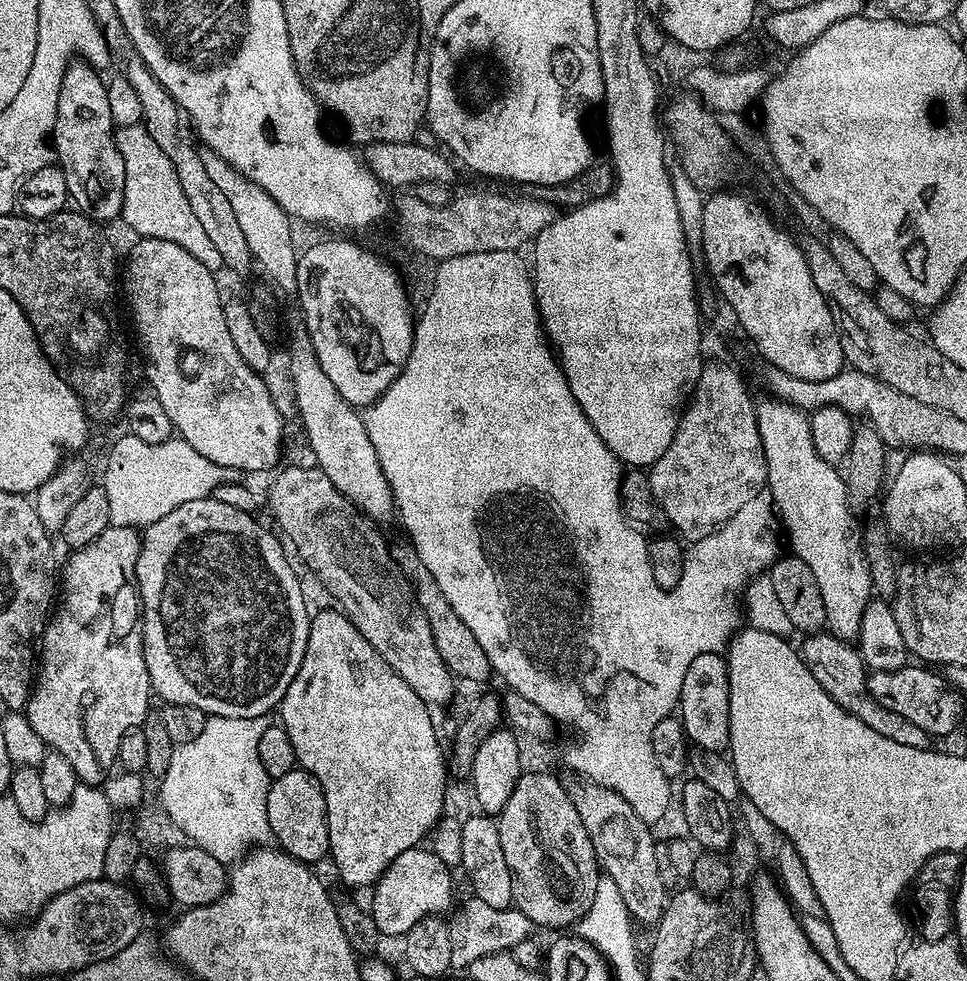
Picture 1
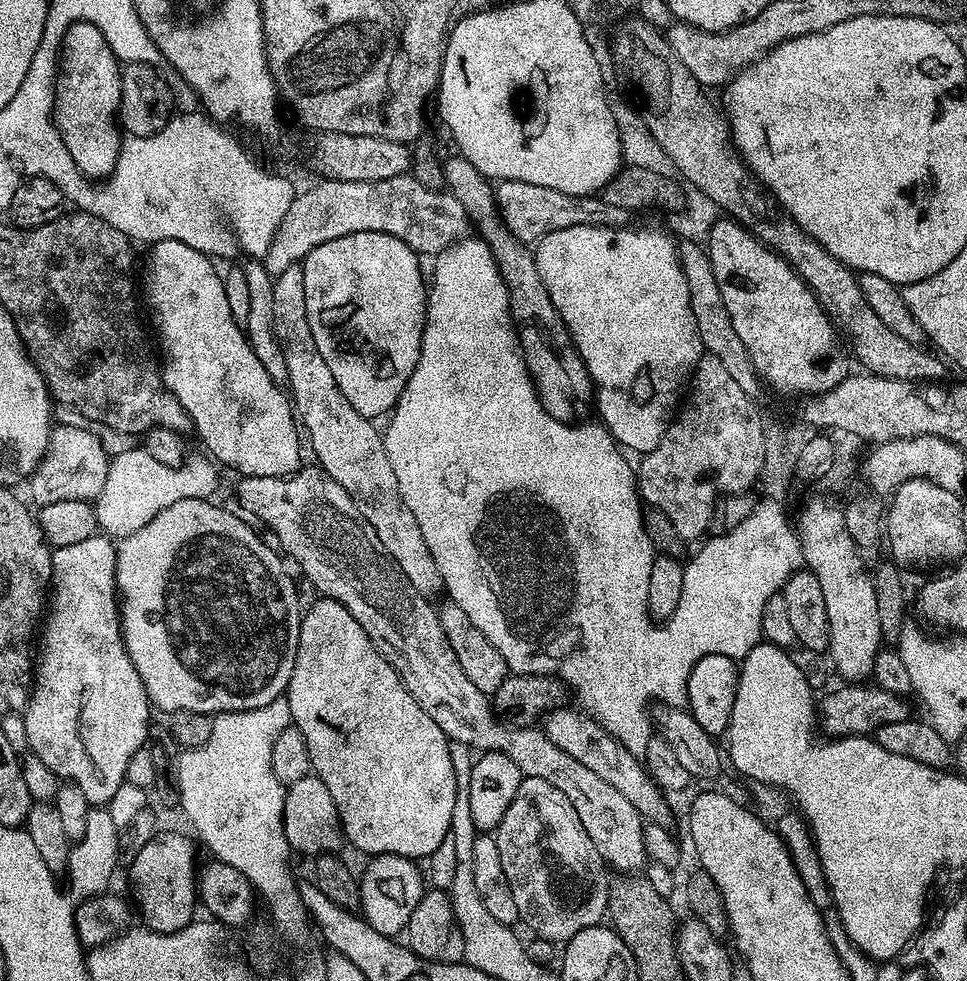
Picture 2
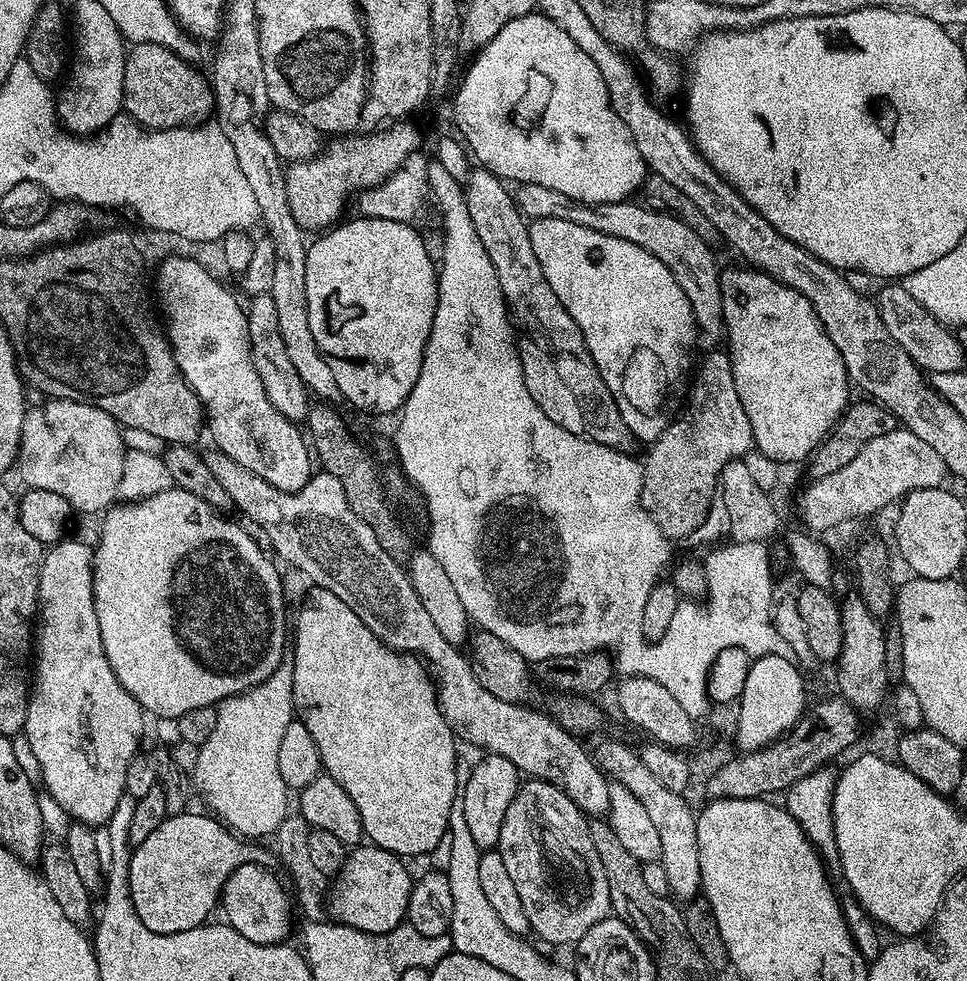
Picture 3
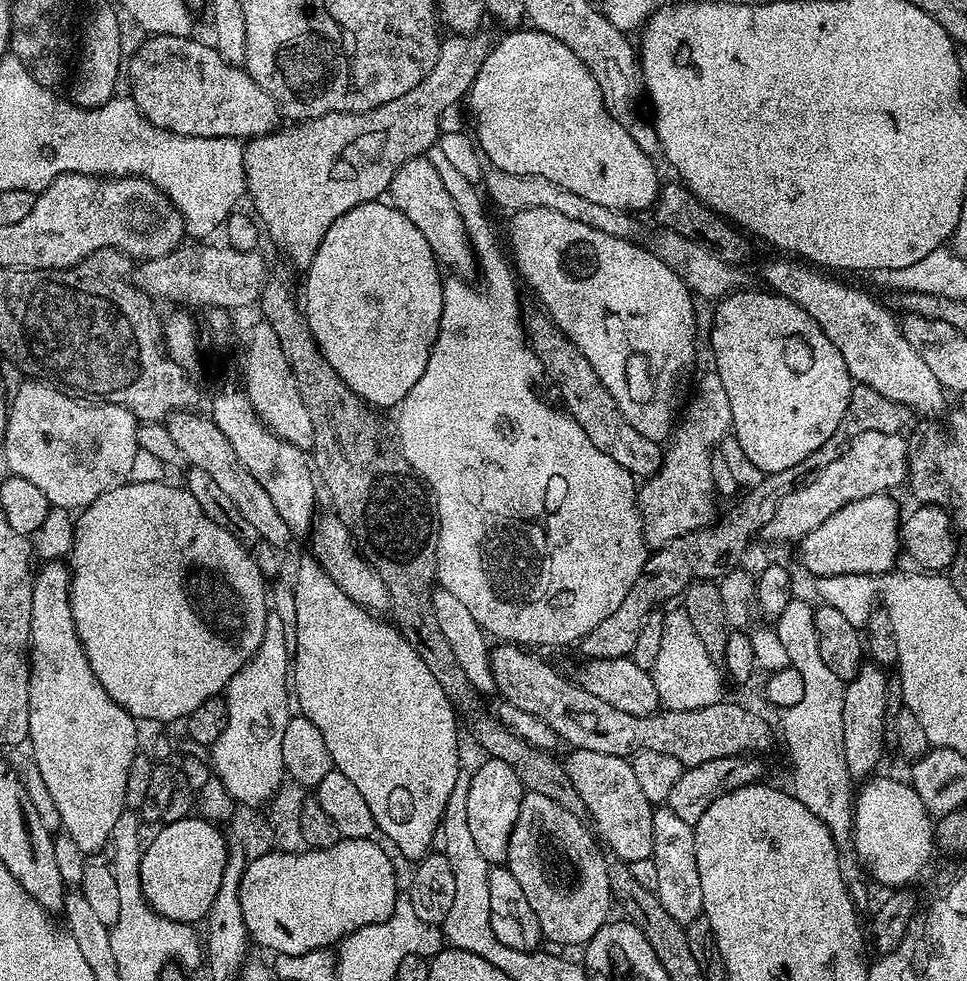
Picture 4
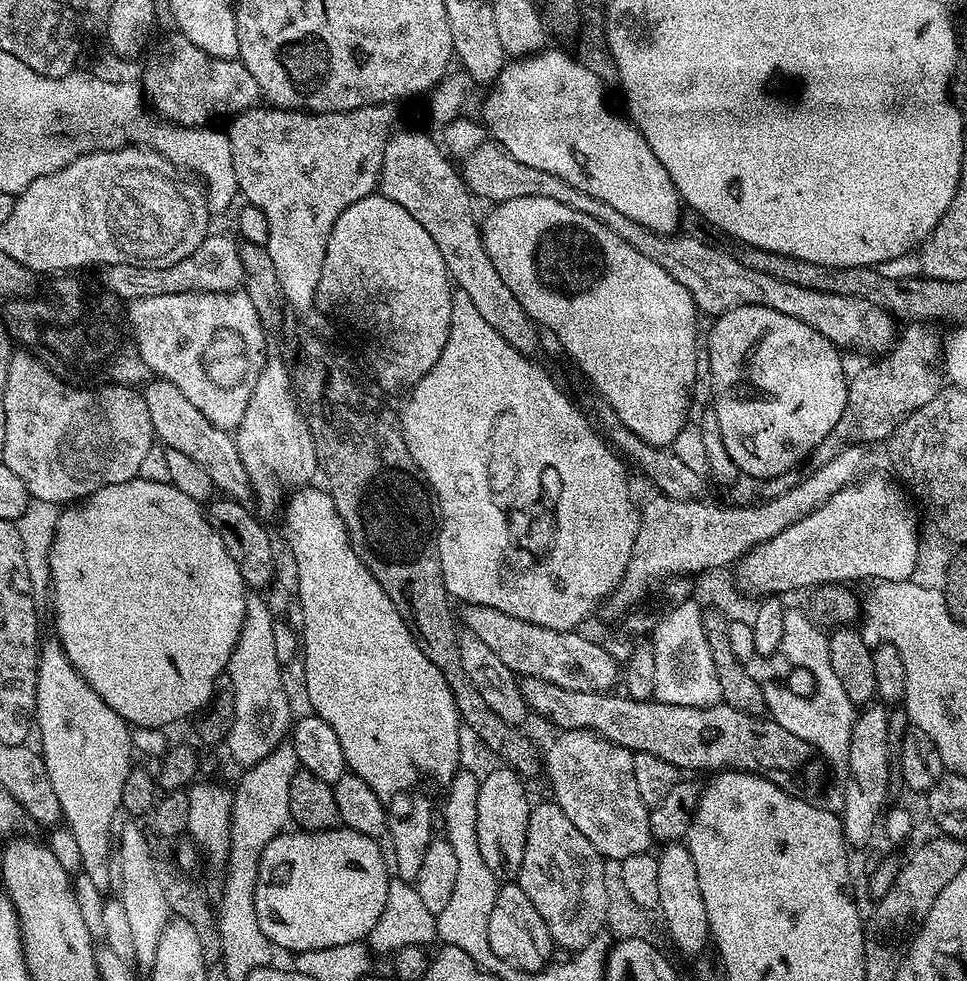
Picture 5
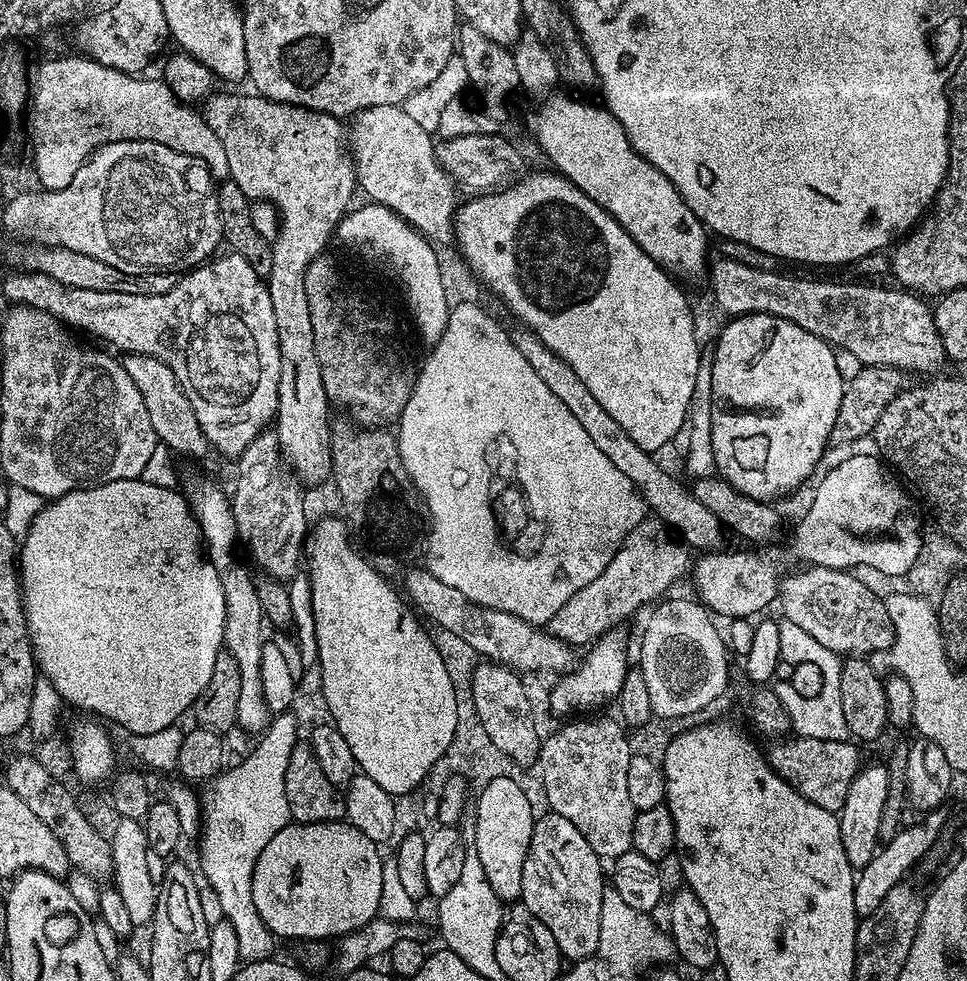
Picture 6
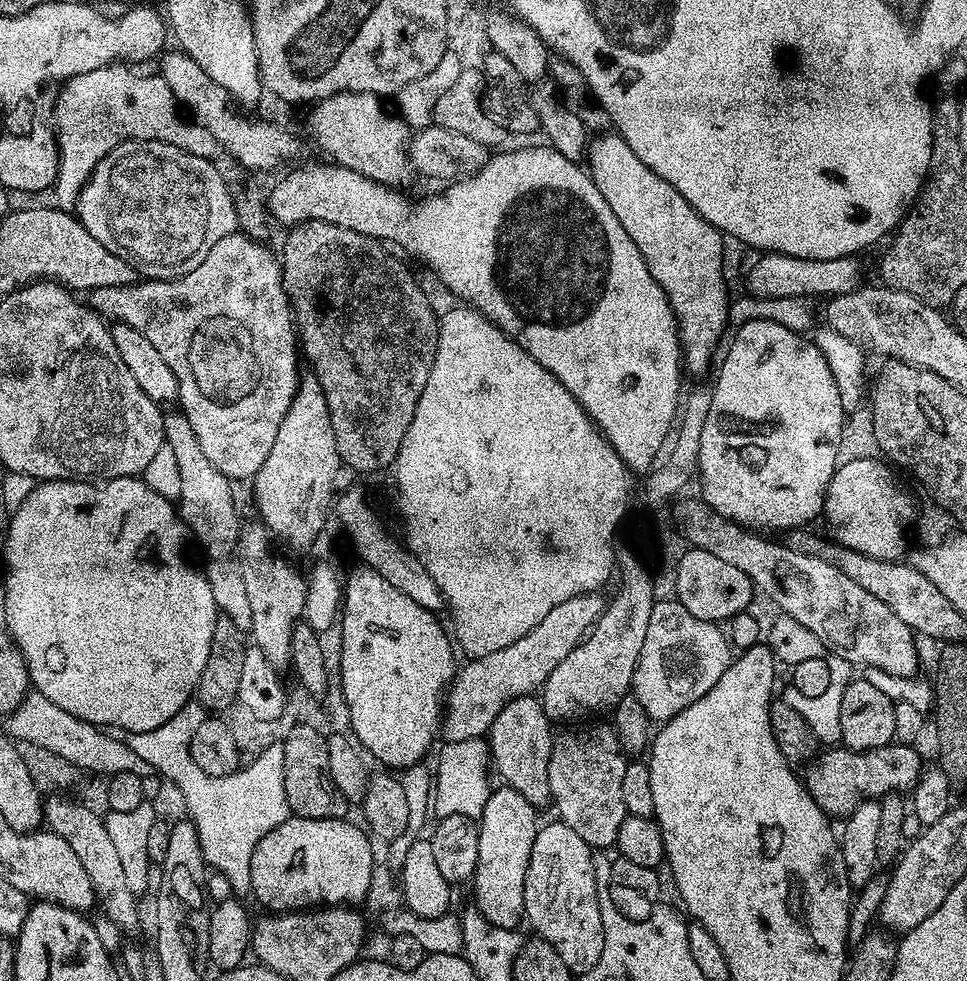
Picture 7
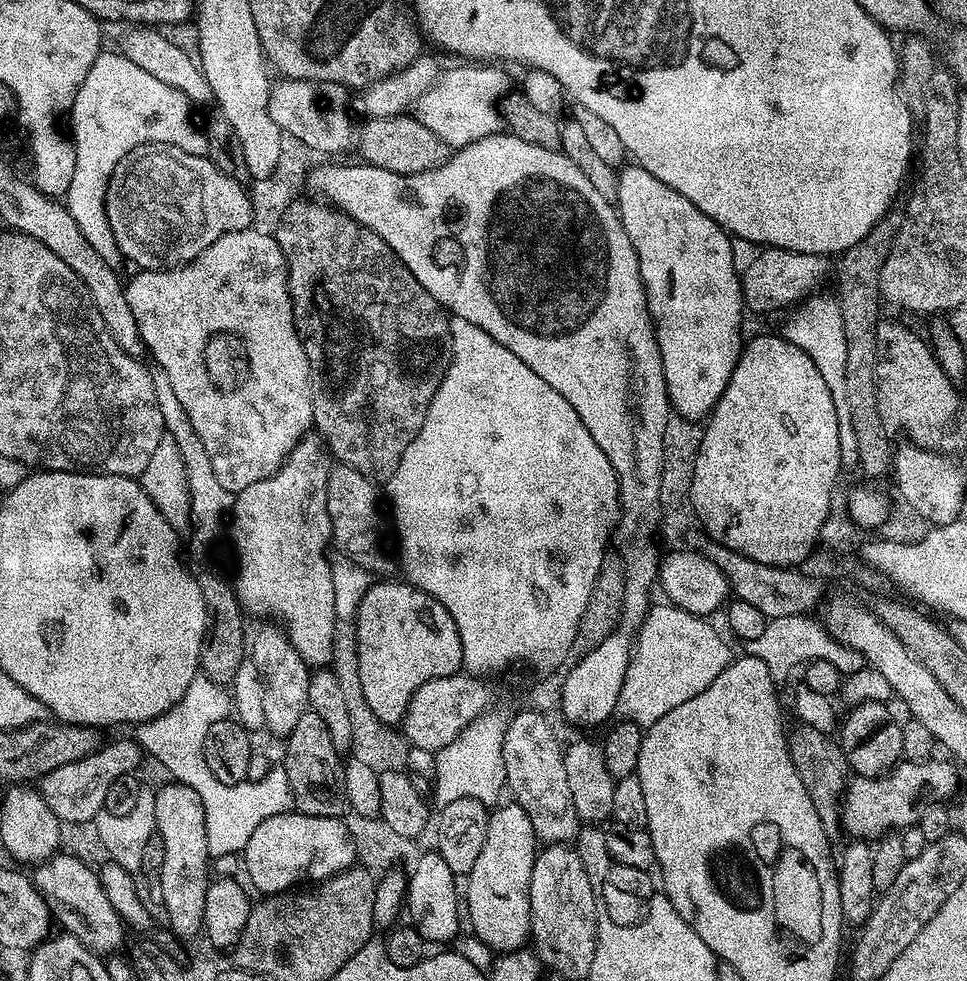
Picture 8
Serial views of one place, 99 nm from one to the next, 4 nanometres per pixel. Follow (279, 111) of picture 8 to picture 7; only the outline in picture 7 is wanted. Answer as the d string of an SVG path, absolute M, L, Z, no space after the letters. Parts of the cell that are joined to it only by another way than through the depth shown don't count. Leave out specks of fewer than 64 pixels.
M339 92L311 105L308 128L329 161L388 188L400 190L414 176L412 163L408 160L410 129L399 115L392 113L391 116L380 104L383 104L381 97L369 92Z

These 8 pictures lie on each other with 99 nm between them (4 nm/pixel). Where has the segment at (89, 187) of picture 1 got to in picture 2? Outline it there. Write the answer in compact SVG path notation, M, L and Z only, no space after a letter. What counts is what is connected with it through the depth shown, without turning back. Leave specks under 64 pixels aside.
M79 20L66 30L58 53L56 97L52 103L52 123L55 124L74 166L89 180L100 182L114 170L120 153L122 132L118 127L120 110L121 61L106 42L102 30Z

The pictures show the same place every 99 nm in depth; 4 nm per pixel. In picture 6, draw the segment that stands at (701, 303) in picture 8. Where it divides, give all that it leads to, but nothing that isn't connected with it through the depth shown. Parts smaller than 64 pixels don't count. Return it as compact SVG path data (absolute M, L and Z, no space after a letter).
M555 96L545 99L541 103L545 104L528 120L537 146L553 164L549 165L606 209L669 276L684 281L696 280L701 275L701 279L710 264L710 233L694 210L686 206L670 178L637 154L628 132L607 107Z

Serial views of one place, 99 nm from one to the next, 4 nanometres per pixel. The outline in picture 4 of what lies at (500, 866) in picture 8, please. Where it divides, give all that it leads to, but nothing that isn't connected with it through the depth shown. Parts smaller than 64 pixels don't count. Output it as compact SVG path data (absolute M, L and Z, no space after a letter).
M491 758L484 762L485 764L475 765L472 773L470 795L466 798L466 822L470 822L474 843L482 858L486 858L490 866L500 866L508 859L510 834L514 822L518 822L518 810L522 806L525 788L506 762Z

